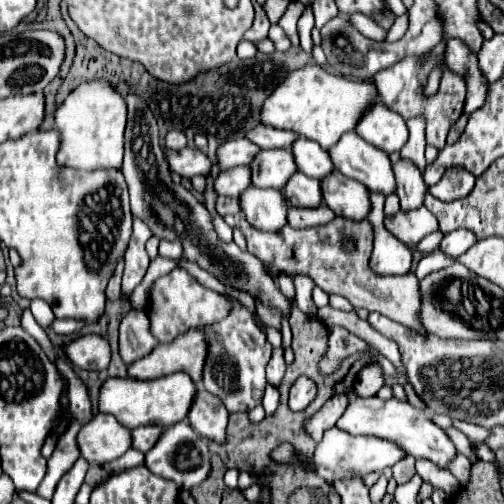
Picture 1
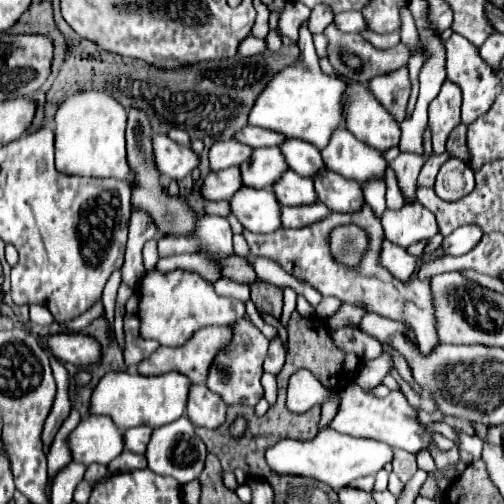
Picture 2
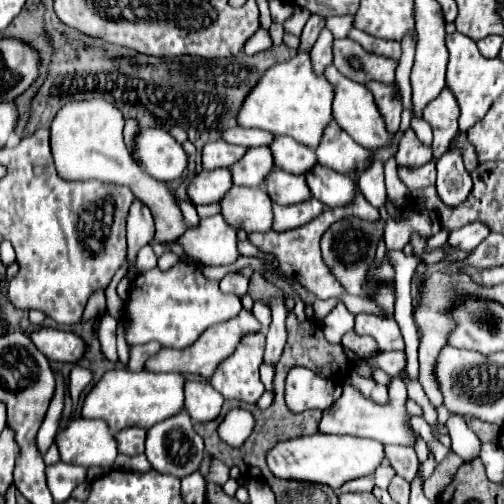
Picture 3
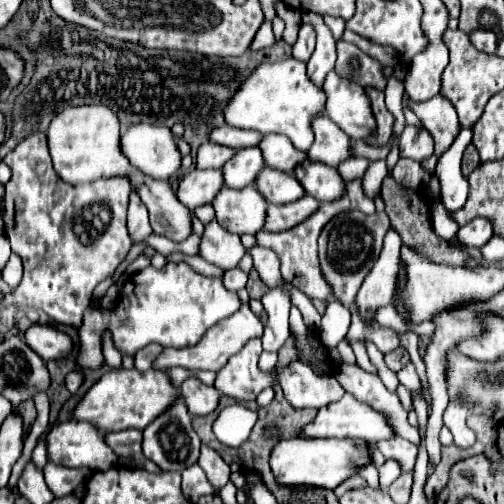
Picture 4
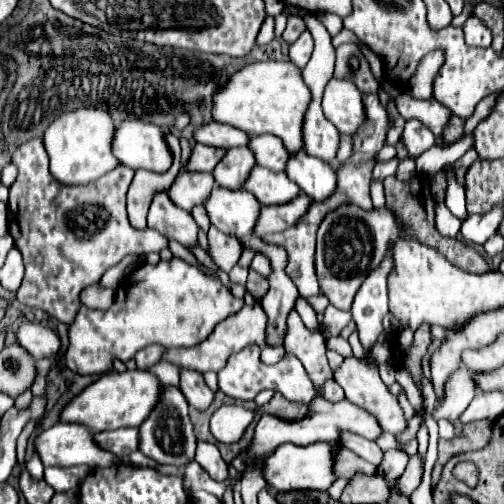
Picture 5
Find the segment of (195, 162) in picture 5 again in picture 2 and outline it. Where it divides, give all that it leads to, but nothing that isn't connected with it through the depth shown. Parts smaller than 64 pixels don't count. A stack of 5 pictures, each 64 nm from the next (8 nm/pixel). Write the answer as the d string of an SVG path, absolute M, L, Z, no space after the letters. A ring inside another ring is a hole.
M238 140L216 142L210 148L210 166L216 172L230 166L240 166L242 162L250 160L250 154L252 154L252 148L246 144L240 144Z

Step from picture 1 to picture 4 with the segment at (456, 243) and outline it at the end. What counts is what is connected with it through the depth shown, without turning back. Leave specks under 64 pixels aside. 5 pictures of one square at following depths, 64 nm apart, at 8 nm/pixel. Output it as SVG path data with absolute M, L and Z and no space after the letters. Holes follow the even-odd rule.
M474 218L472 222L464 224L456 232L456 242L466 248L480 248L484 246L492 236L492 224L488 218Z

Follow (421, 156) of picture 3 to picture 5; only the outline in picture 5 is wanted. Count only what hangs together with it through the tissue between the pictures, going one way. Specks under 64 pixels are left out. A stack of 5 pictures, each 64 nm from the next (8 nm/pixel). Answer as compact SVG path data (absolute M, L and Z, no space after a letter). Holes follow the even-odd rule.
M412 118L406 122L406 128L402 132L402 142L404 142L408 156L414 158L434 146L434 134L422 122Z

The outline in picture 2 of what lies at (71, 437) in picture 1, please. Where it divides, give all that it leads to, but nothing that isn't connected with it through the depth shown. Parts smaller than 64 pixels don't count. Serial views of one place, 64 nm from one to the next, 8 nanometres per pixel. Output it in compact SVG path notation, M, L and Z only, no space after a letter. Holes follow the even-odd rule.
M72 410L72 414L66 418L62 428L54 436L54 442L48 452L48 484L46 484L48 494L50 494L50 486L52 486L52 476L56 476L56 472L60 472L62 468L66 468L72 462L72 452L68 452L68 436L70 436L72 428L76 428L78 422L80 422L78 410Z

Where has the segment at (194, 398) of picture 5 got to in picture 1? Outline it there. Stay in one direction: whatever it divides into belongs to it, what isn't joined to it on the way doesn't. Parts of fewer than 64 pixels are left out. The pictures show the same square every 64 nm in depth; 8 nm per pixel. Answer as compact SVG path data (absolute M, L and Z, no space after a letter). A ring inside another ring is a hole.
M200 390L192 410L188 414L190 426L206 440L216 444L224 444L226 440L226 424L228 424L228 410L220 402L218 396L212 396L206 390Z

